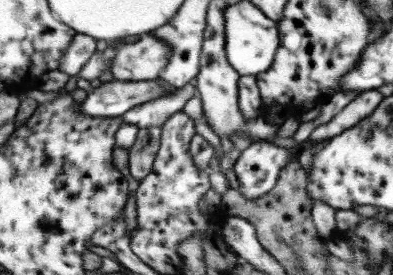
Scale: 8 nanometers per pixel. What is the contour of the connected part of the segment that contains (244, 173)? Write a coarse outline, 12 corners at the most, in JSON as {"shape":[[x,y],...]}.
{"shape":[[257,140],[232,167],[254,201],[277,188],[297,153]]}

